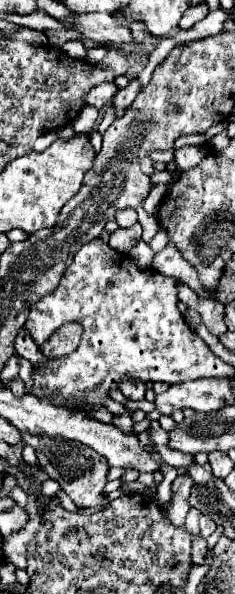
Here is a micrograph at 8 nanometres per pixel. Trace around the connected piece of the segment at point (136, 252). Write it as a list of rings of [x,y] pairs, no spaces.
[[[142,239],[138,241],[138,245],[130,251],[130,257],[132,261],[140,267],[140,269],[148,269],[152,265],[152,257],[154,257],[154,251],[150,249],[150,245],[146,245]]]

